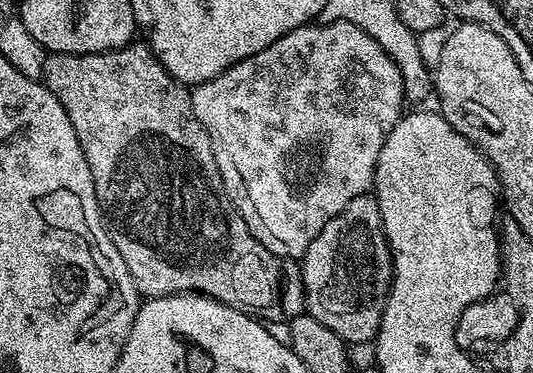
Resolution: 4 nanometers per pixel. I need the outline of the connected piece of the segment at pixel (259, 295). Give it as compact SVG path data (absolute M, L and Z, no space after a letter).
M132 41L127 46L119 47L115 51L102 51L88 55L52 54L47 61L45 82L47 88L59 98L61 105L69 113L69 121L73 121L73 129L77 129L77 137L81 141L83 152L89 161L89 169L95 178L95 188L98 189L102 206L113 224L115 244L119 246L119 252L125 257L125 263L129 265L129 271L131 276L135 278L140 296L147 299L160 299L166 295L198 293L207 295L210 299L220 299L222 303L228 303L231 307L250 309L257 313L260 320L271 325L276 325L275 323L287 325L292 319L304 314L305 292L302 266L294 258L275 255L270 247L259 242L238 209L231 209L227 215L229 199L225 194L223 178L219 175L219 165L211 144L211 134L204 129L201 121L197 121L197 113L194 112L191 100L191 91L163 67L159 56L151 50L146 42Z

